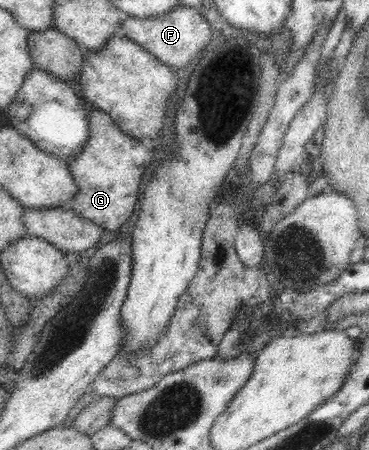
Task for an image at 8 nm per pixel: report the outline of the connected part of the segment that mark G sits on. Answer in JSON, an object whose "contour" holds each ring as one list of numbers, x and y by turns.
{"contour":[[100,109,89,114,89,134,86,148,68,160,70,173,78,185,70,208,82,219,98,225,102,231,114,232,136,211,142,177,153,156,140,140,123,133,110,115]]}

